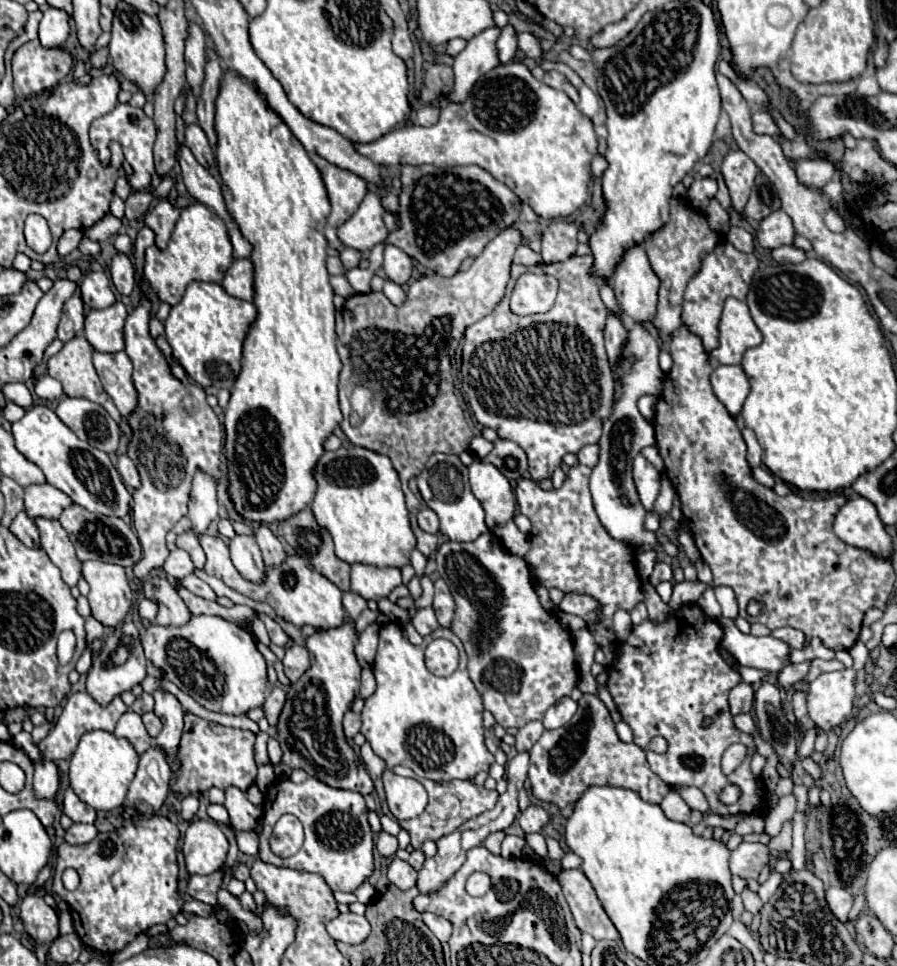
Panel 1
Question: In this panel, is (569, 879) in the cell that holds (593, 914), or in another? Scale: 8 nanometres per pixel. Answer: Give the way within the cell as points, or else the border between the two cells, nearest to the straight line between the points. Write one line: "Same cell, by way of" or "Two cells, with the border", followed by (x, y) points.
Same cell, by way of (580, 897)

